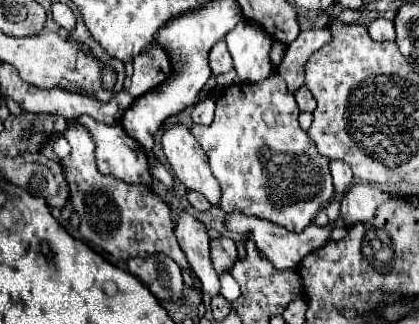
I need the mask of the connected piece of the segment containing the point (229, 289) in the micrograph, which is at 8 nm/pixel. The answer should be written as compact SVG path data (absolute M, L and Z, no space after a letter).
M230 272L222 274L222 276L220 276L220 282L222 282L222 290L220 290L220 294L222 294L226 300L238 300L238 296L240 296L240 288L238 288L238 282L230 276Z

